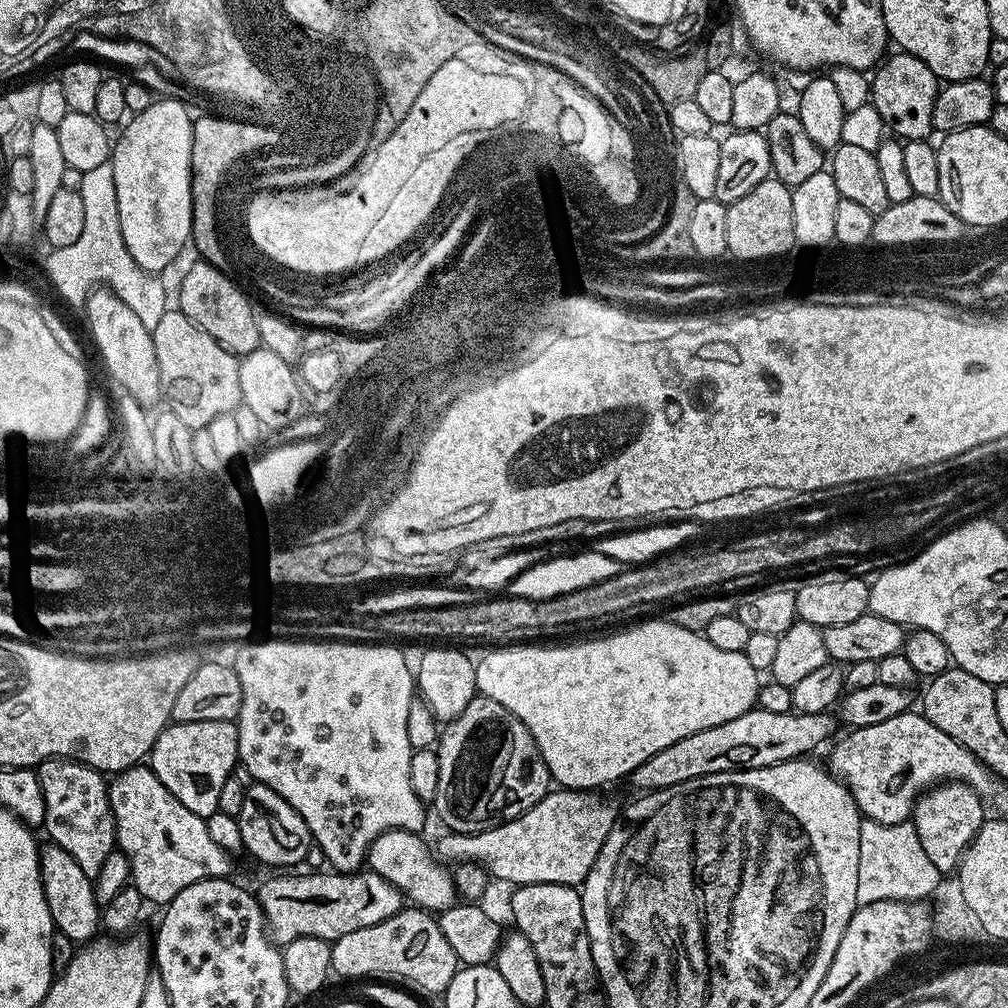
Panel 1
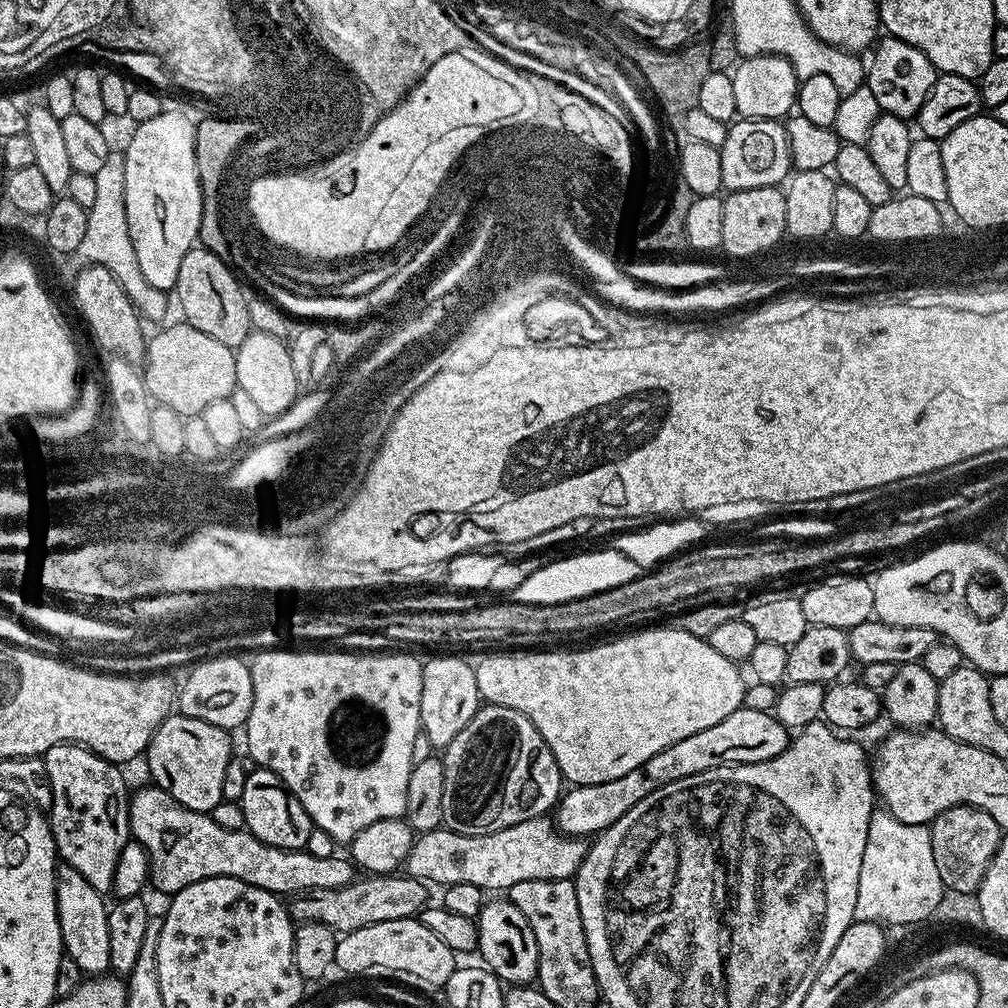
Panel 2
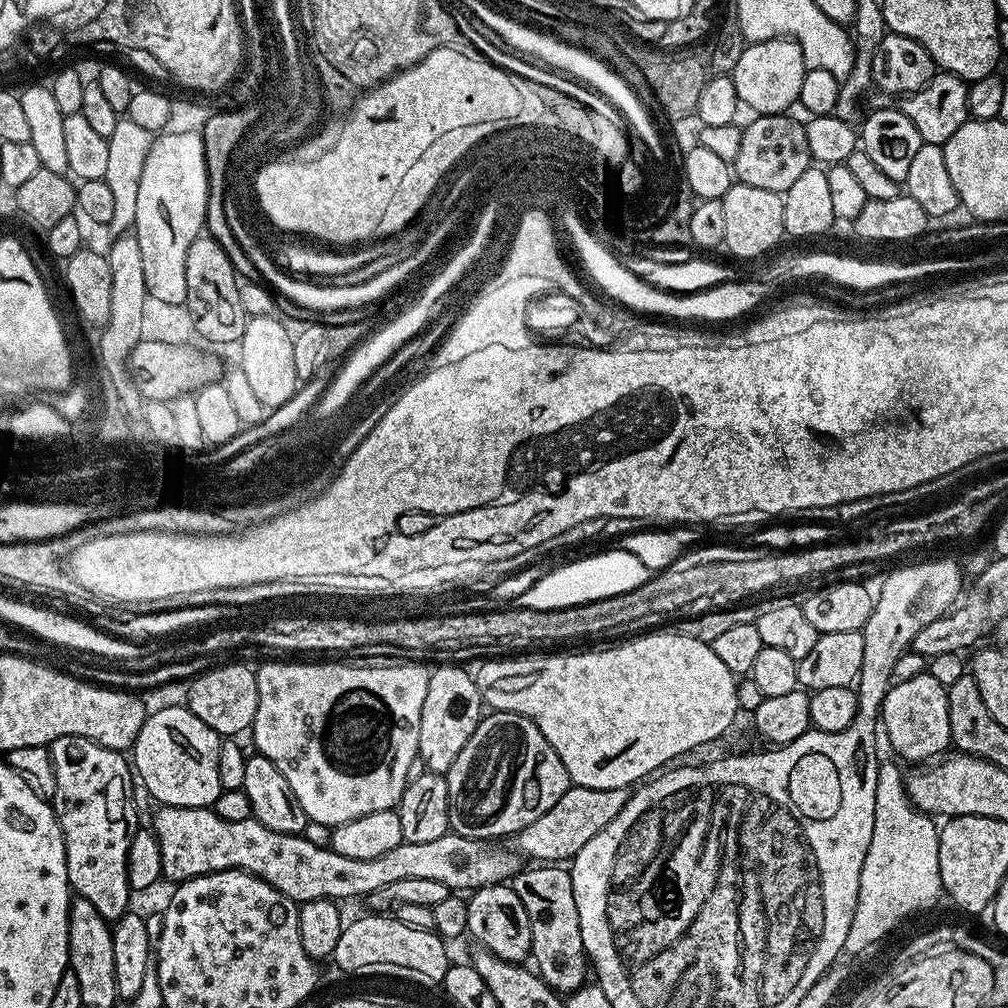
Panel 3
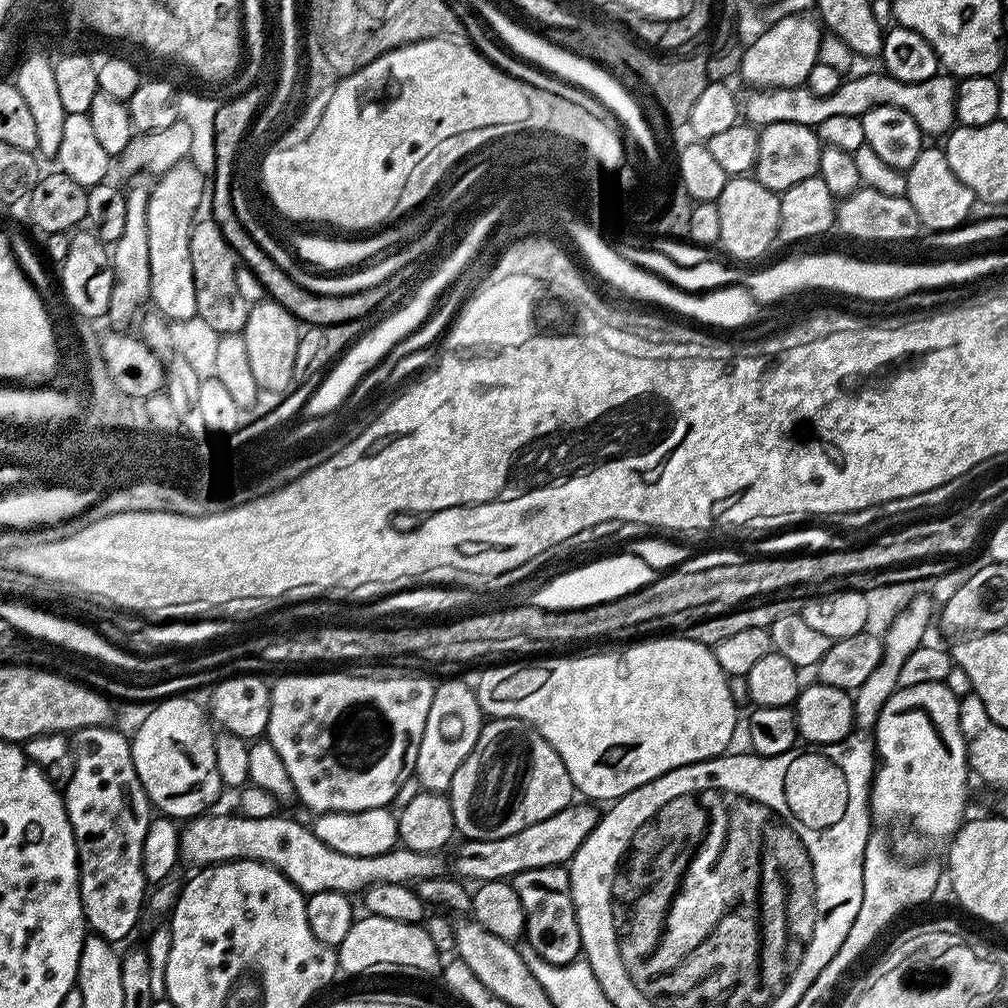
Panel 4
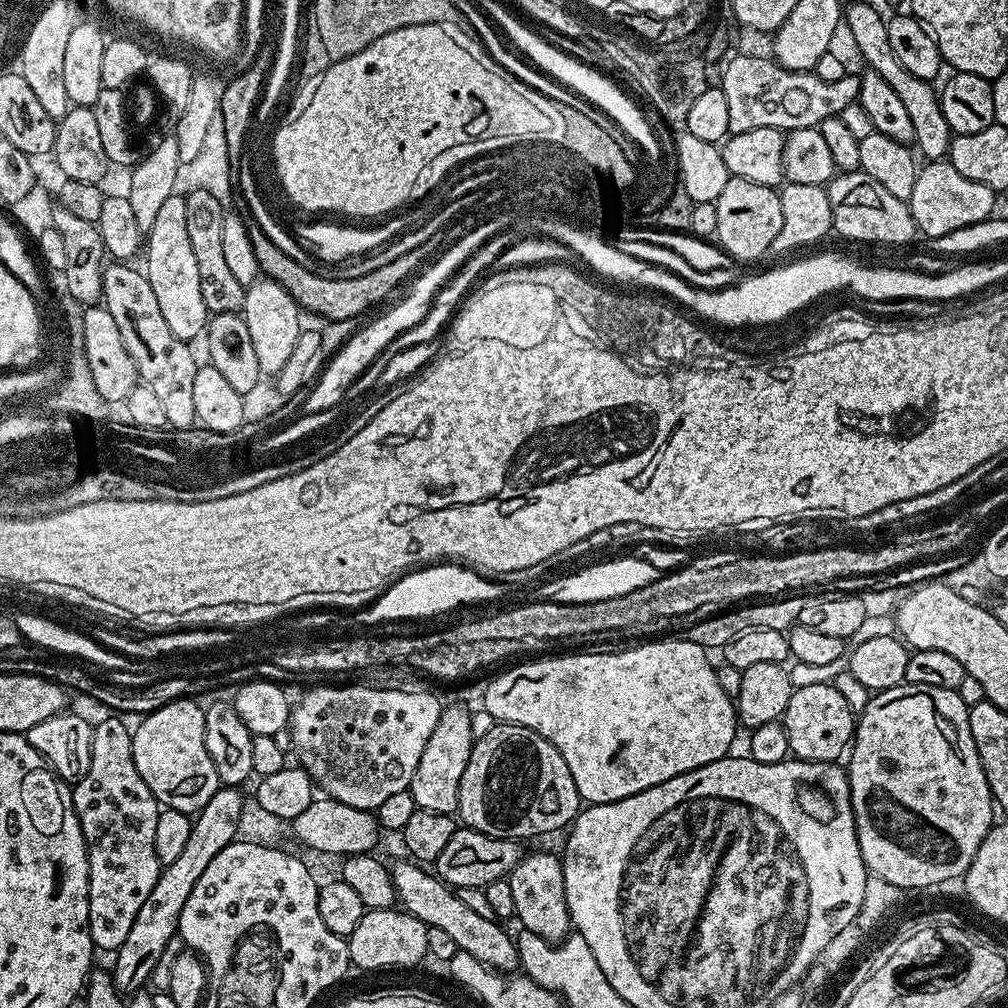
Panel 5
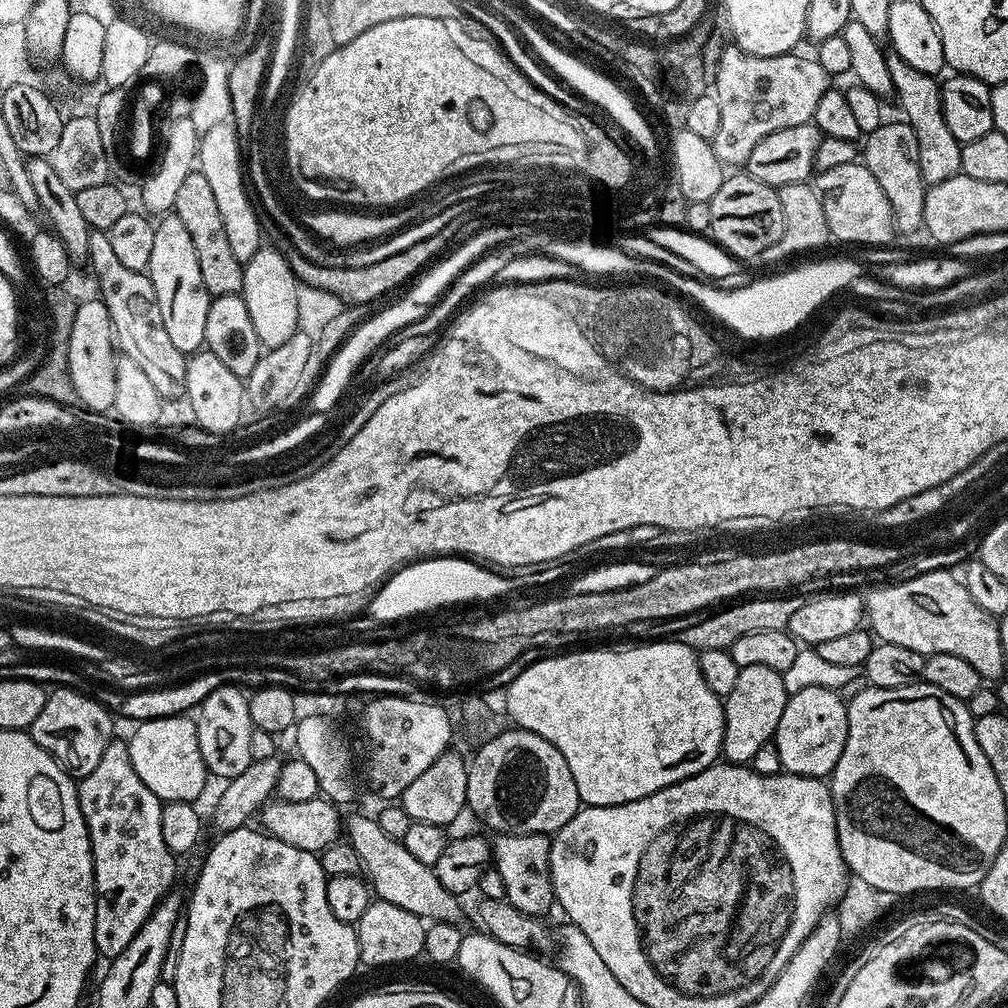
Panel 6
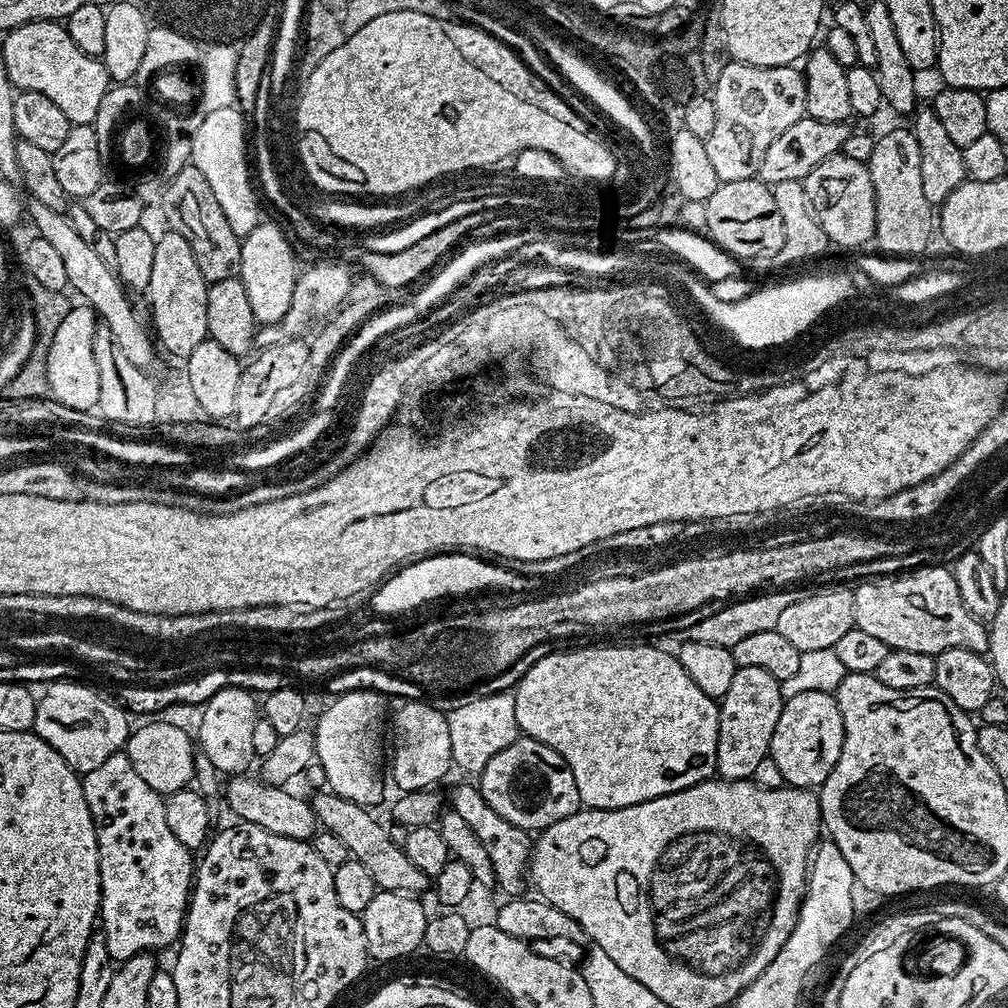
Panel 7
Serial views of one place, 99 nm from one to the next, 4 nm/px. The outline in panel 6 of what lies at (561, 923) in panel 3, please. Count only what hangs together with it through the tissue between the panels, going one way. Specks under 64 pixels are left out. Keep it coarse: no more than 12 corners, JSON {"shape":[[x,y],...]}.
{"shape":[[505,832],[491,841],[506,899],[547,917],[556,904],[551,839]]}

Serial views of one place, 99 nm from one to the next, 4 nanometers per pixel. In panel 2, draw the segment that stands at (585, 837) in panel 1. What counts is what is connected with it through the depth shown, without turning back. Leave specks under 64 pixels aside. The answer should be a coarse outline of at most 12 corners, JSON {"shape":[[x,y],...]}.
{"shape":[[547,815],[490,834],[419,833],[429,885],[572,880],[589,845]]}

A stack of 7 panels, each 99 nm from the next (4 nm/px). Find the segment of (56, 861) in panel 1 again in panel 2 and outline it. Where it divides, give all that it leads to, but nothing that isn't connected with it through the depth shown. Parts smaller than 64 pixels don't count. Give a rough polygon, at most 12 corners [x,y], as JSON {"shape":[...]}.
{"shape":[[56,870],[67,956],[89,977],[110,969],[109,905],[78,870]]}

